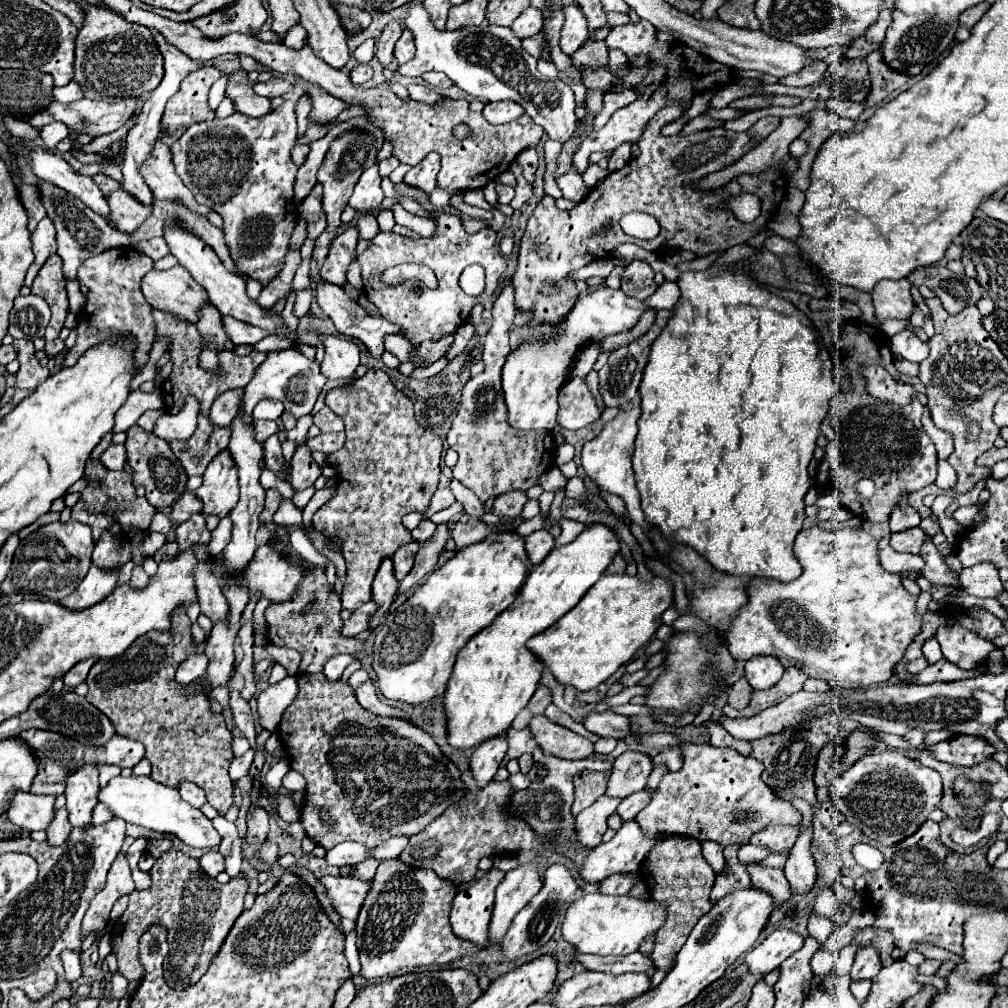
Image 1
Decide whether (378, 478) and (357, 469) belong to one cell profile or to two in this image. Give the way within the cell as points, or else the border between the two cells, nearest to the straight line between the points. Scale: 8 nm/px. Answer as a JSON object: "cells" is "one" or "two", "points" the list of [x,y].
{"cells":"one","points":[[376,480]]}

